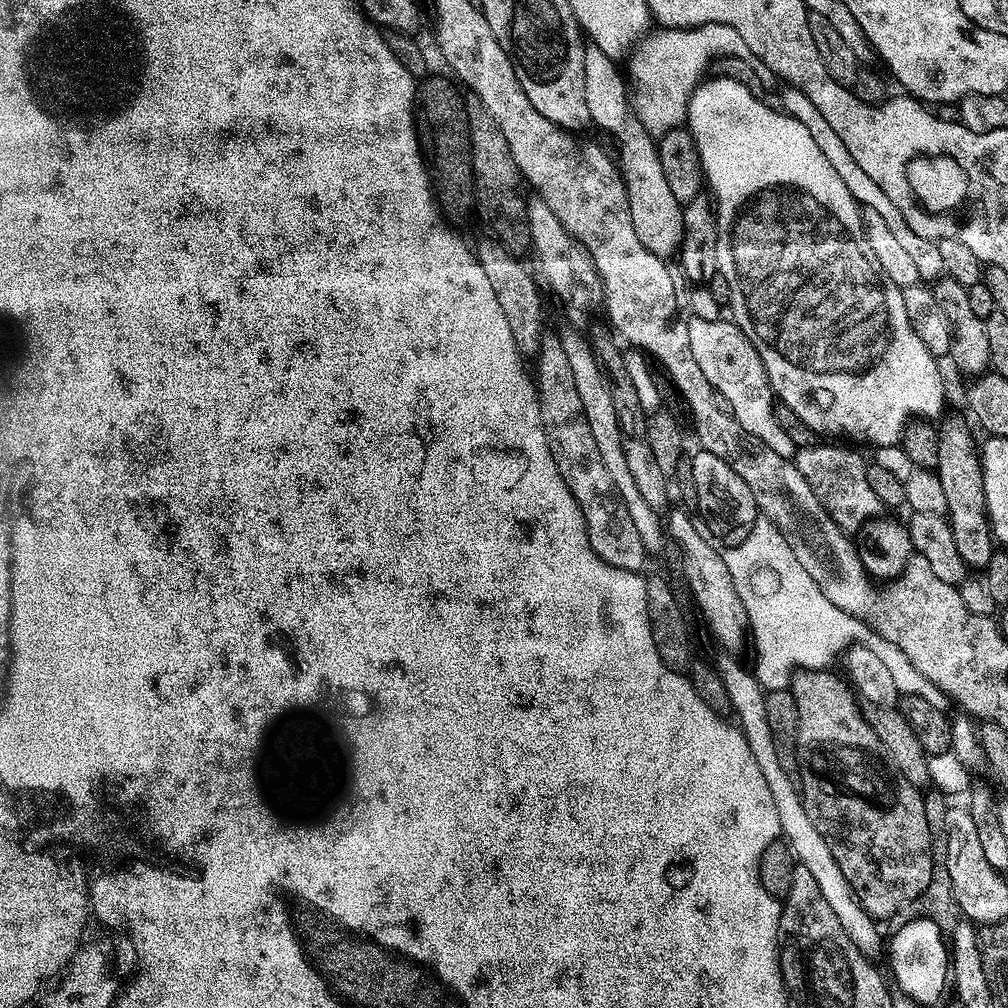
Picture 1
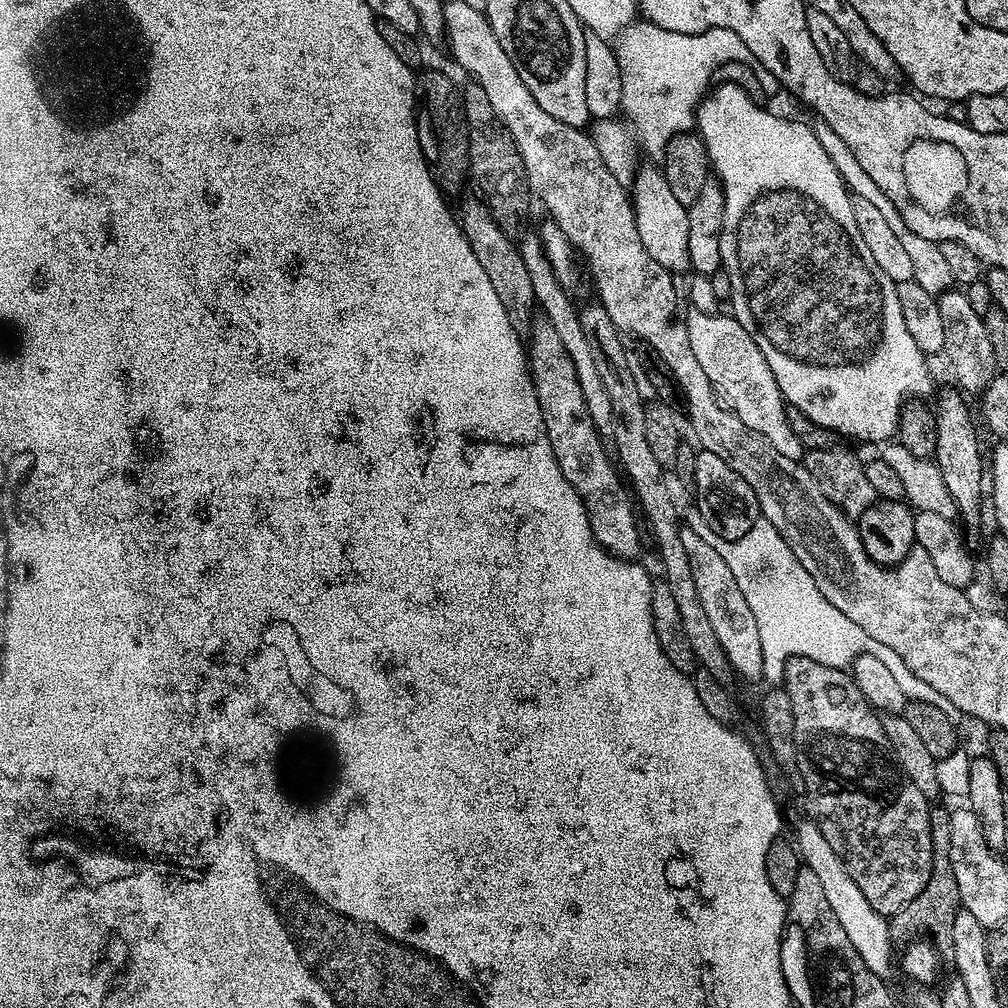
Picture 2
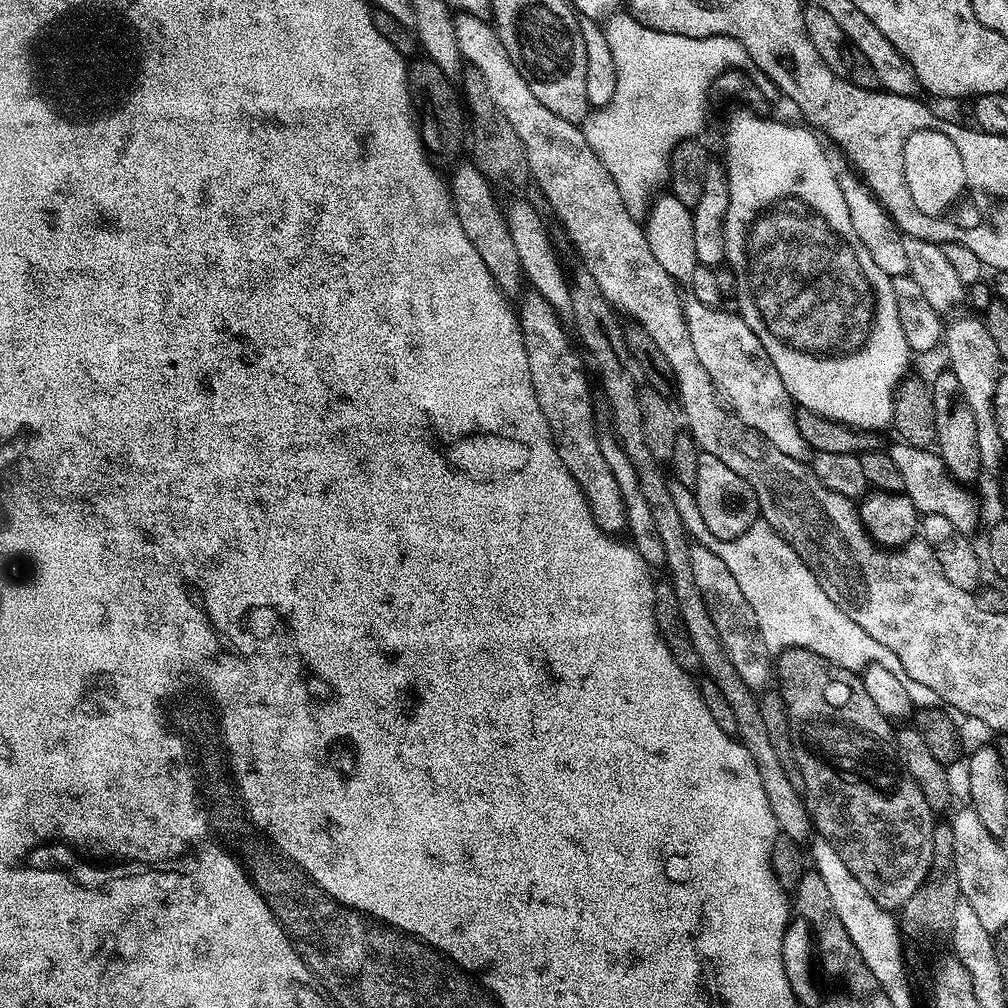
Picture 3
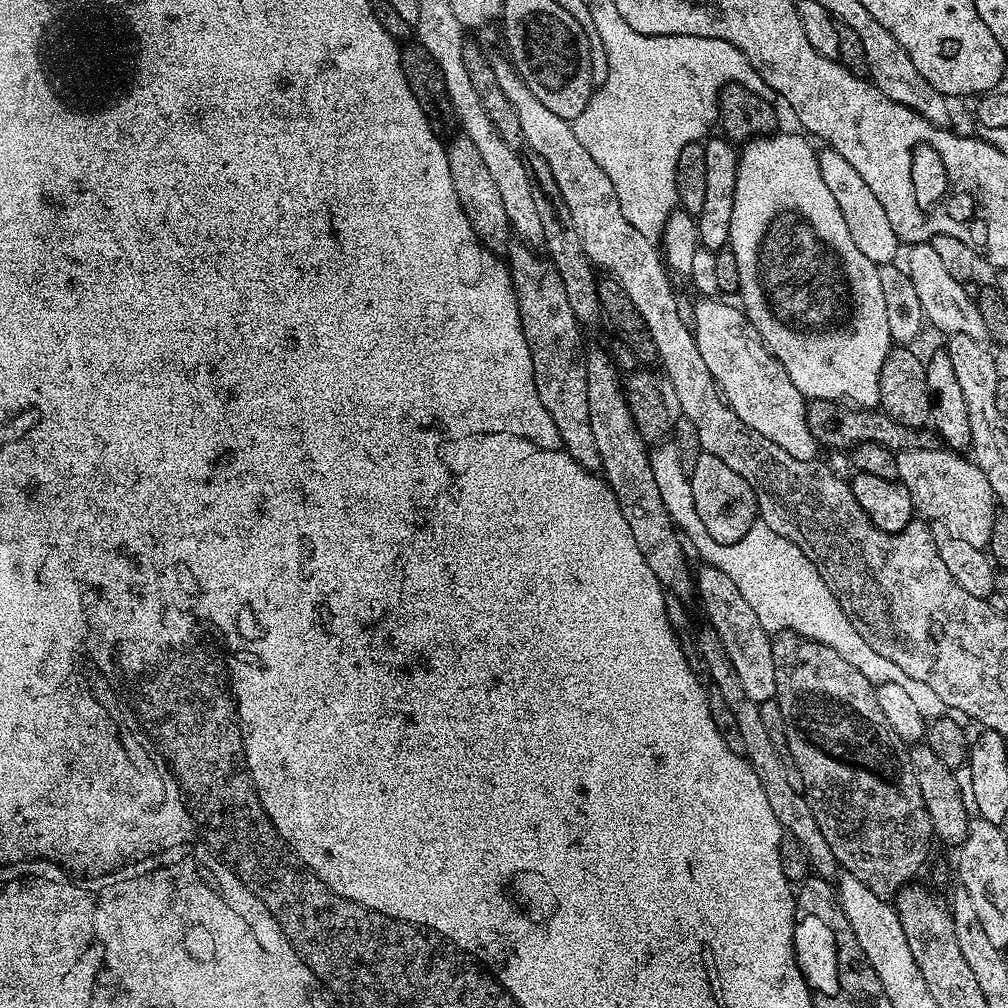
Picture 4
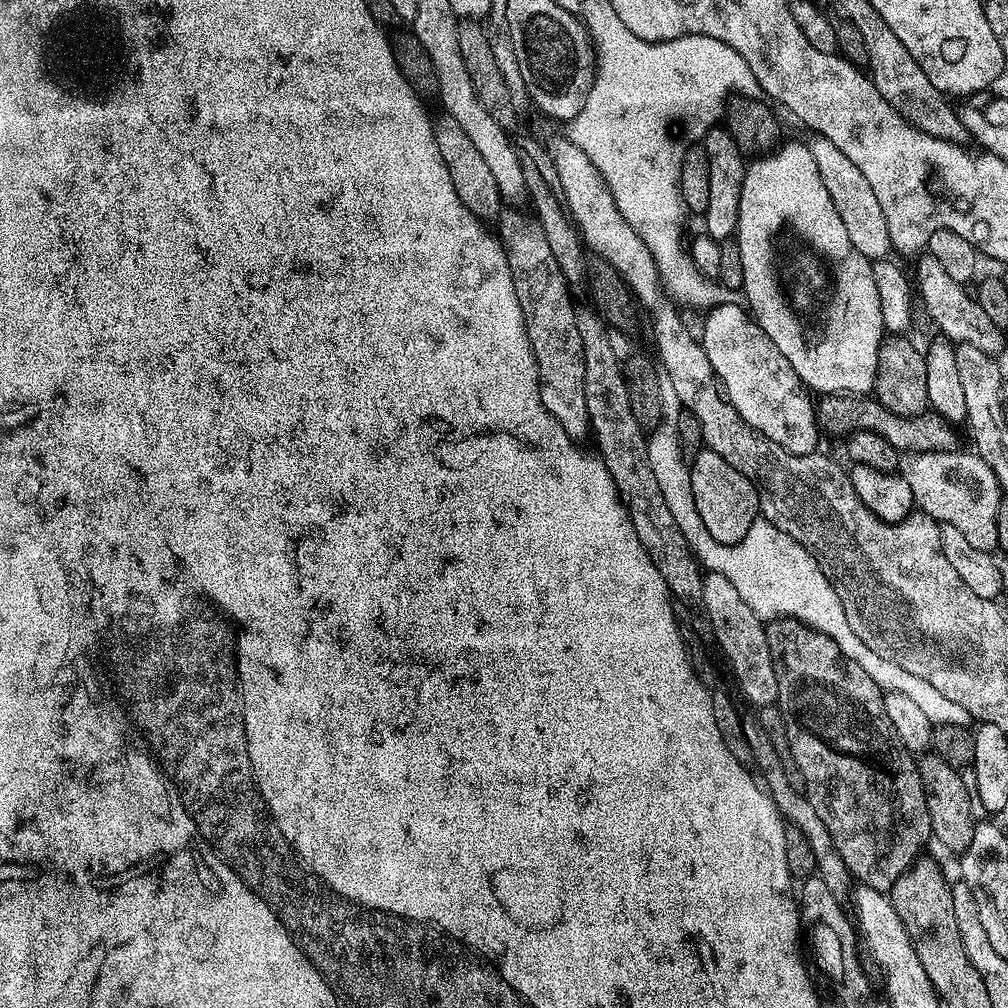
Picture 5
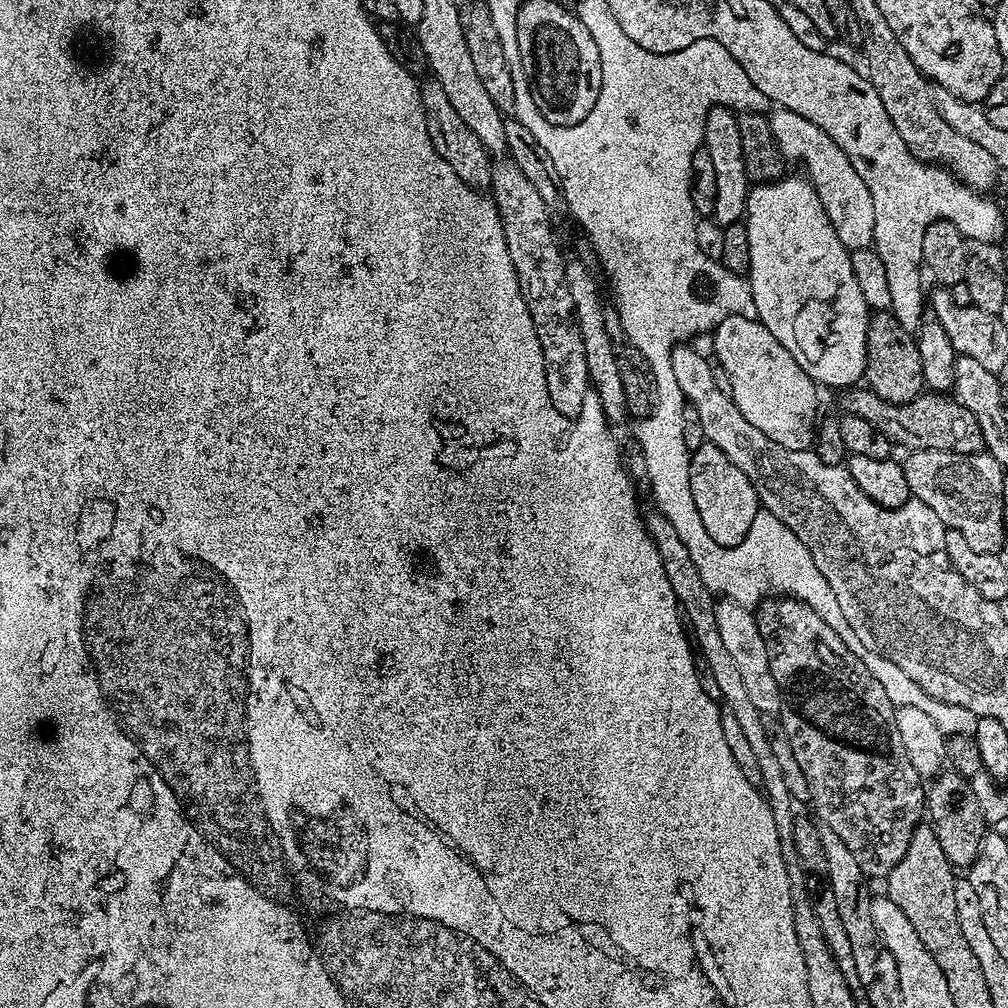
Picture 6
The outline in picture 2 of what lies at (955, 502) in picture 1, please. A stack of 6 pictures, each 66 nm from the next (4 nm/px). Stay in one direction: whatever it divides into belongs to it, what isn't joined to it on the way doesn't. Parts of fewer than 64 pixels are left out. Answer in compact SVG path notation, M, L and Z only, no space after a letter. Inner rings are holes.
M959 391L944 392L940 396L940 408L936 414L936 454L935 461L940 468L946 488L956 499L962 520L976 524L980 520L980 499L986 496L986 456L980 453L980 440L976 437L976 424L965 397Z

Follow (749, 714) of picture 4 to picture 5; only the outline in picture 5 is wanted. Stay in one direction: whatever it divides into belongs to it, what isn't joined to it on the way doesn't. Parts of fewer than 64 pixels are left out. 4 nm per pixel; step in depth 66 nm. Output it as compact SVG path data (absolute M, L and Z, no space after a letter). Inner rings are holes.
M745 727L745 736L750 744L750 750L753 751L755 767L760 768L759 775L762 777L763 787L776 803L776 809L791 827L802 830L802 834L806 834L806 842L810 842L810 850L814 850L816 859L815 875L822 882L826 882L826 886L837 898L844 898L848 887L850 887L850 892L854 884L852 872L846 866L840 851L837 850L830 830L826 830L826 822L822 822L822 818L818 818L818 810L814 810L814 806L810 806L808 797L804 795L803 791L797 790L786 778L786 770L782 770L782 762L778 762L778 754L774 754L773 743L764 736L759 727ZM762 775L764 775L764 780Z

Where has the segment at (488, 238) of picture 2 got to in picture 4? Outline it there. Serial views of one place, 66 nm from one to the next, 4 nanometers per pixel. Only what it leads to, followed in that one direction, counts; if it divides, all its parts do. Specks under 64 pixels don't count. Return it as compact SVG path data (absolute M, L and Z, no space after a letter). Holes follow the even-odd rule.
M456 134L452 141L447 141L446 151L450 162L450 179L454 181L454 194L458 194L458 202L466 218L470 218L470 226L484 247L497 254L503 253L510 243L510 225L506 209L502 207L502 194L498 194L498 185L494 183L486 162L482 162L478 146L474 146L468 136Z

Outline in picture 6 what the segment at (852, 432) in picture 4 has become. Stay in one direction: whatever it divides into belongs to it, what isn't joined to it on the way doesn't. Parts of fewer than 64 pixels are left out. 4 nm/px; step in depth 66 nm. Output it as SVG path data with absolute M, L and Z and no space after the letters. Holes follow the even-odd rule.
M854 386L841 391L839 396L841 413L866 418L866 422L870 422L870 426L874 426L881 437L891 440L893 445L900 447L901 444L904 450L938 450L957 452L963 456L985 451L982 430L974 414L970 414L970 410L966 410L966 406L962 406L959 399L951 395L925 390L909 404L891 404L878 398L878 394L874 394L867 386Z

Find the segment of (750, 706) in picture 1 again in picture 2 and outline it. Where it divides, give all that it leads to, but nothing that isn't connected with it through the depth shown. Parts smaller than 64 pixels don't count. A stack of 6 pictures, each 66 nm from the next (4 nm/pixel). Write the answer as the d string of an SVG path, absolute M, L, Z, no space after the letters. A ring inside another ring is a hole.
M804 818L804 821L796 828L794 843L800 853L801 861L810 870L814 870L814 875L818 877L818 883L822 885L822 891L826 893L826 899L830 902L830 910L834 910L834 918L842 922L842 930L846 930L846 938L854 942L854 950L862 954L862 962L870 966L870 970L875 976L888 978L892 972L892 932L888 929L889 921L870 902L866 902L866 894L858 890L858 882L846 874L844 864L830 850L830 842L822 838L818 826L812 823L811 819Z

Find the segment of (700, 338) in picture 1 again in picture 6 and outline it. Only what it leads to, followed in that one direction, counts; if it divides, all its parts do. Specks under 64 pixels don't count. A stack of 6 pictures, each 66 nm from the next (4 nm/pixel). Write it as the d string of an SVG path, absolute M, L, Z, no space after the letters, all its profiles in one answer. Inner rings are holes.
M751 315L726 316L714 330L712 348L716 351L715 363L730 376L733 402L742 418L757 430L762 430L770 442L786 446L786 450L809 451L818 431L816 420L816 391L818 385L810 379L806 370L766 330L766 326ZM716 336L716 337L715 337Z

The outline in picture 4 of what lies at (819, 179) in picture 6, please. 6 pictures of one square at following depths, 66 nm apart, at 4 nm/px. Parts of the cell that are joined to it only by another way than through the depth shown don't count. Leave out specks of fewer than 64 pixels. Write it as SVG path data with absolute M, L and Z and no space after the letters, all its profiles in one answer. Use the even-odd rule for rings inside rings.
M827 146L821 147L818 152L822 178L829 188L830 194L834 194L834 202L838 202L838 210L842 210L842 218L846 218L846 227L850 230L850 238L854 238L854 246L870 258L877 266L893 263L897 258L896 251L902 248L902 242L894 234L894 228L890 226L890 218L886 218L886 210L882 210L882 202L874 198L870 186L858 175L858 170L842 158L834 149Z

